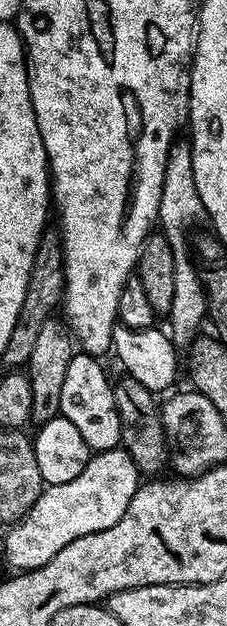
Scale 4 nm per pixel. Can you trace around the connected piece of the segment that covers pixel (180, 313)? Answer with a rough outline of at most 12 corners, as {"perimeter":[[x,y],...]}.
{"perimeter":[[191,139],[171,142],[158,224],[173,247],[169,336],[190,348],[207,314],[187,229],[203,204]]}

